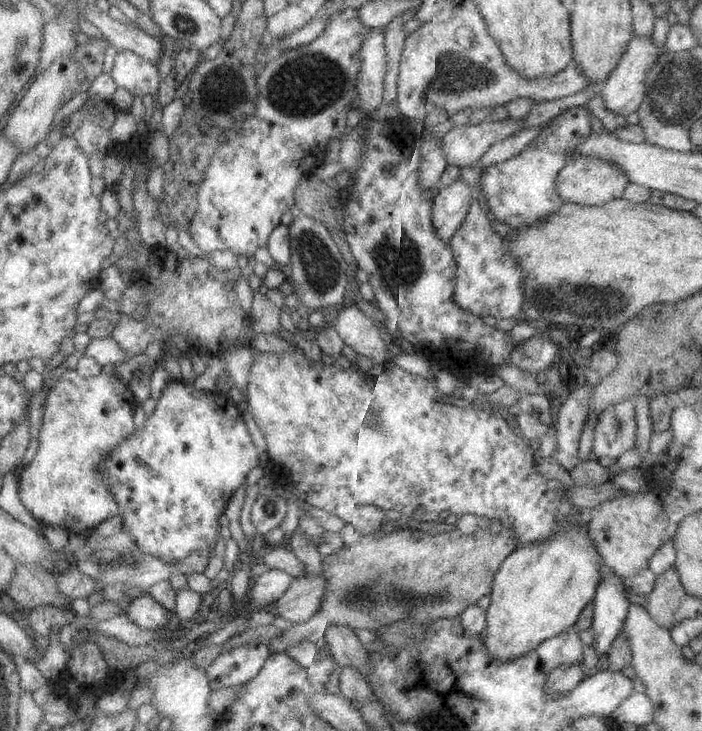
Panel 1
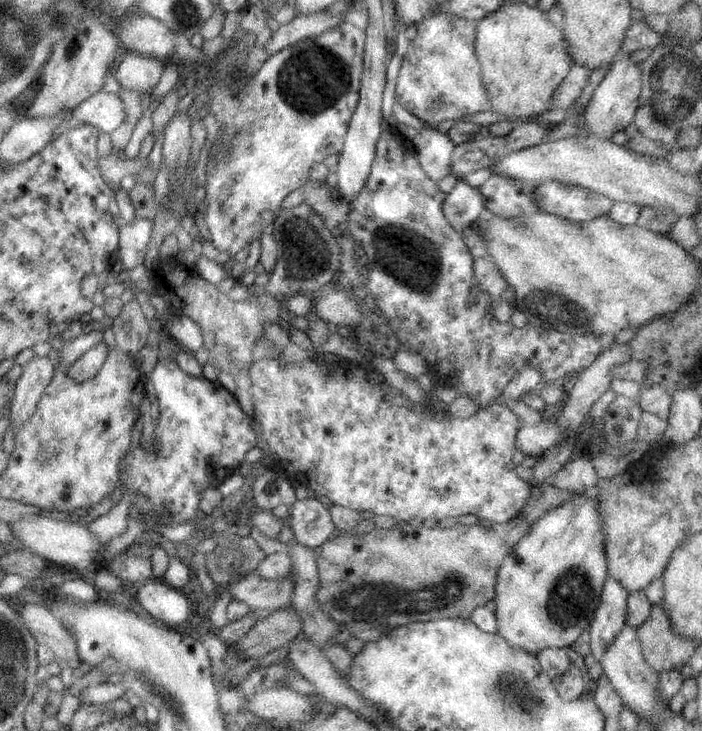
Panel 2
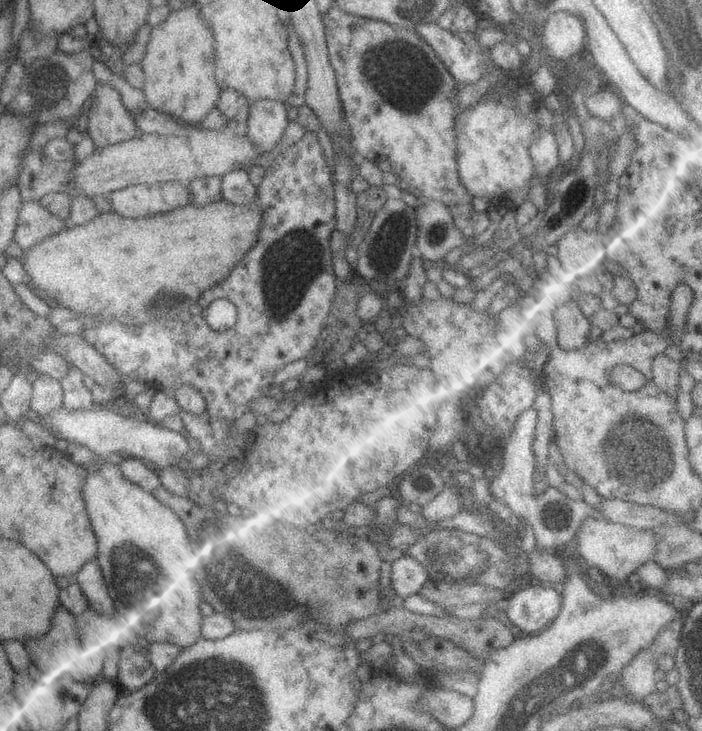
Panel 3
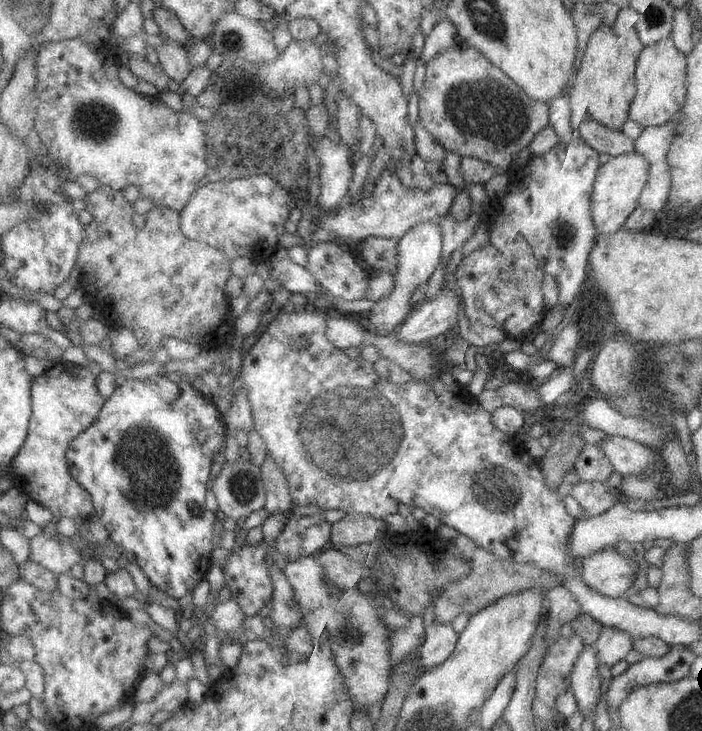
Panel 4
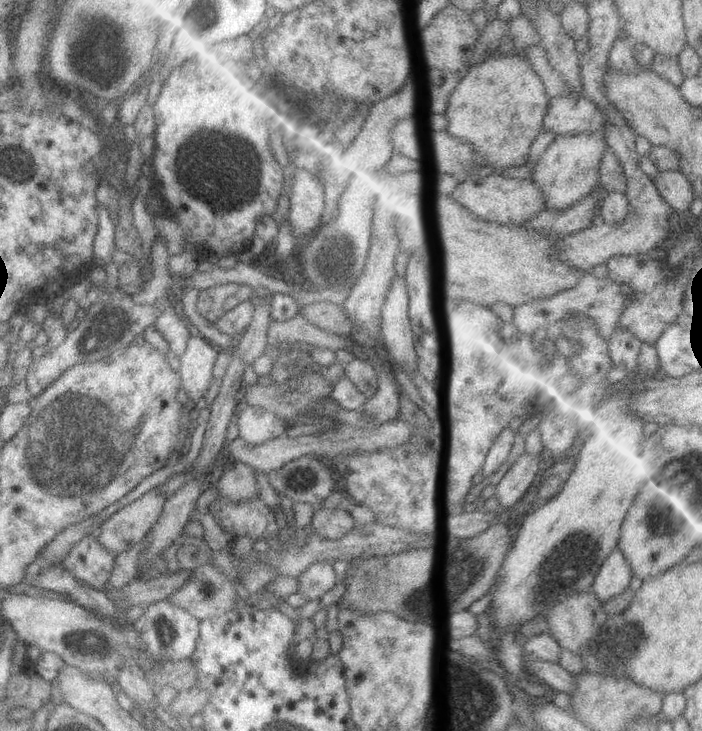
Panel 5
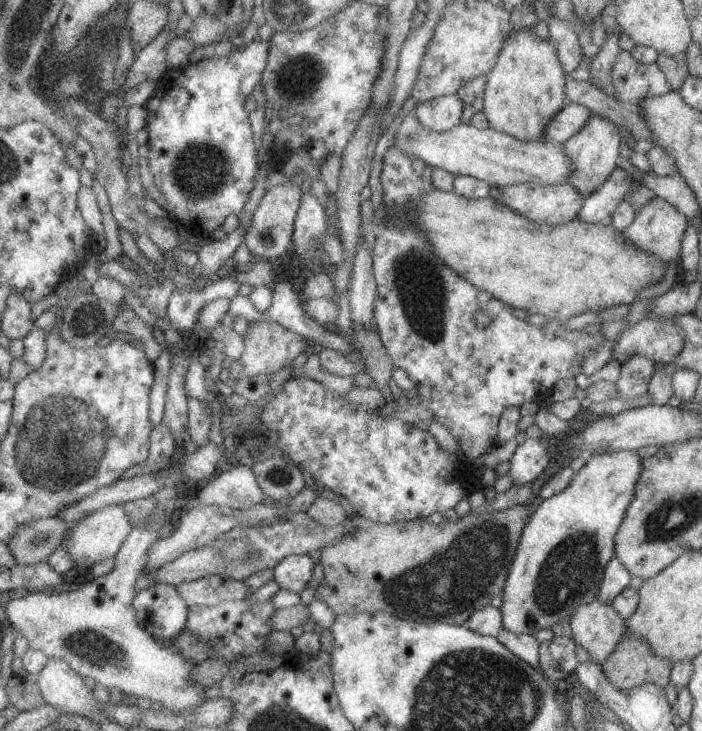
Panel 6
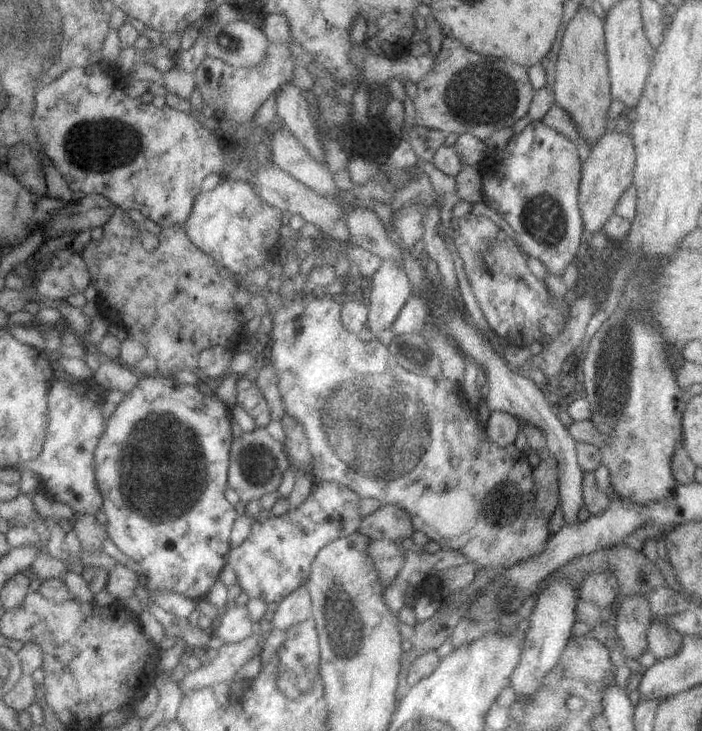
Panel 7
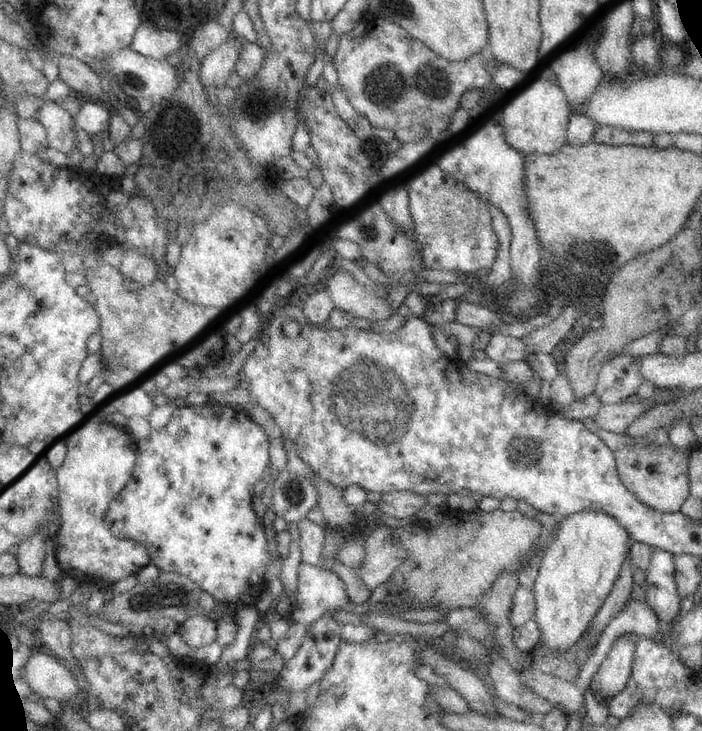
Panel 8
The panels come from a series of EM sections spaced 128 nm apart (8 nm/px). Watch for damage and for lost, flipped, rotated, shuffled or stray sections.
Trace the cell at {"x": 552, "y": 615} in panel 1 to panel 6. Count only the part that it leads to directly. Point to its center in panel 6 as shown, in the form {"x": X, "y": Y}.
{"x": 560, "y": 564}

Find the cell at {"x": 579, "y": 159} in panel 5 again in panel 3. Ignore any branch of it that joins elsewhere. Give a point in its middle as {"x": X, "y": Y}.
{"x": 110, "y": 123}

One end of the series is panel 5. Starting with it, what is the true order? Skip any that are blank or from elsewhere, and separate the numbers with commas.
5, 6, 3, 2, 1, 8, 4, 7

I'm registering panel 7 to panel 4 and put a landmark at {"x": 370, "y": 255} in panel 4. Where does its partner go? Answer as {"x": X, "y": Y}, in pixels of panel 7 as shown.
{"x": 366, "y": 228}

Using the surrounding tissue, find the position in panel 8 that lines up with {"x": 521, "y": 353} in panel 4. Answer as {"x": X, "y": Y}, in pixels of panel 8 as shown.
{"x": 497, "y": 297}

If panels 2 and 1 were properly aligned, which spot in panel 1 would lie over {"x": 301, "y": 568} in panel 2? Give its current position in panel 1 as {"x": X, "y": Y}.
{"x": 305, "y": 582}

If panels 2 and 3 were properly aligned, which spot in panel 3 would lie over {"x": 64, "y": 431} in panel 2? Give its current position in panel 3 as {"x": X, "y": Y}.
{"x": 630, "y": 438}

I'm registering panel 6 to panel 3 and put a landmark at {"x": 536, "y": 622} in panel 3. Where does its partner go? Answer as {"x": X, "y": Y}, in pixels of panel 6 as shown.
{"x": 160, "y": 618}

